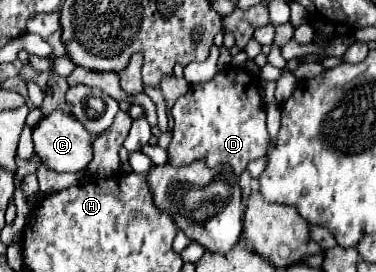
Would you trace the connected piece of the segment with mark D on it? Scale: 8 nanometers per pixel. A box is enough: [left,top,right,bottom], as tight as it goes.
[168,67,270,175]

